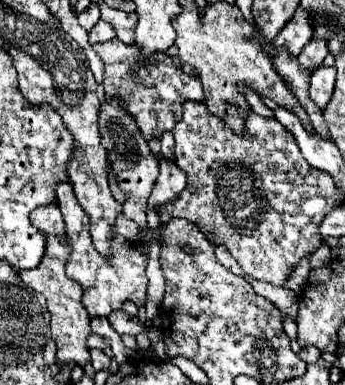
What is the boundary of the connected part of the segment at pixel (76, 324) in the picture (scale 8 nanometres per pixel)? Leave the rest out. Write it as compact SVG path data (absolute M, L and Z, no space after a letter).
M56 203L48 205L48 207L40 207L36 211L32 211L30 215L32 219L32 225L38 227L40 231L44 231L44 237L46 237L46 251L44 251L44 259L40 261L40 267L34 267L34 269L28 269L28 271L20 271L20 279L30 285L34 291L42 293L46 303L48 303L48 311L52 315L52 339L56 341L56 347L58 347L58 361L60 363L76 363L76 365L84 365L90 361L90 353L88 353L88 347L86 347L86 339L88 335L92 333L90 331L90 317L82 305L82 287L68 279L66 271L64 271L64 263L70 255L70 247L68 243L64 241L64 221L62 221L62 215L56 207Z

